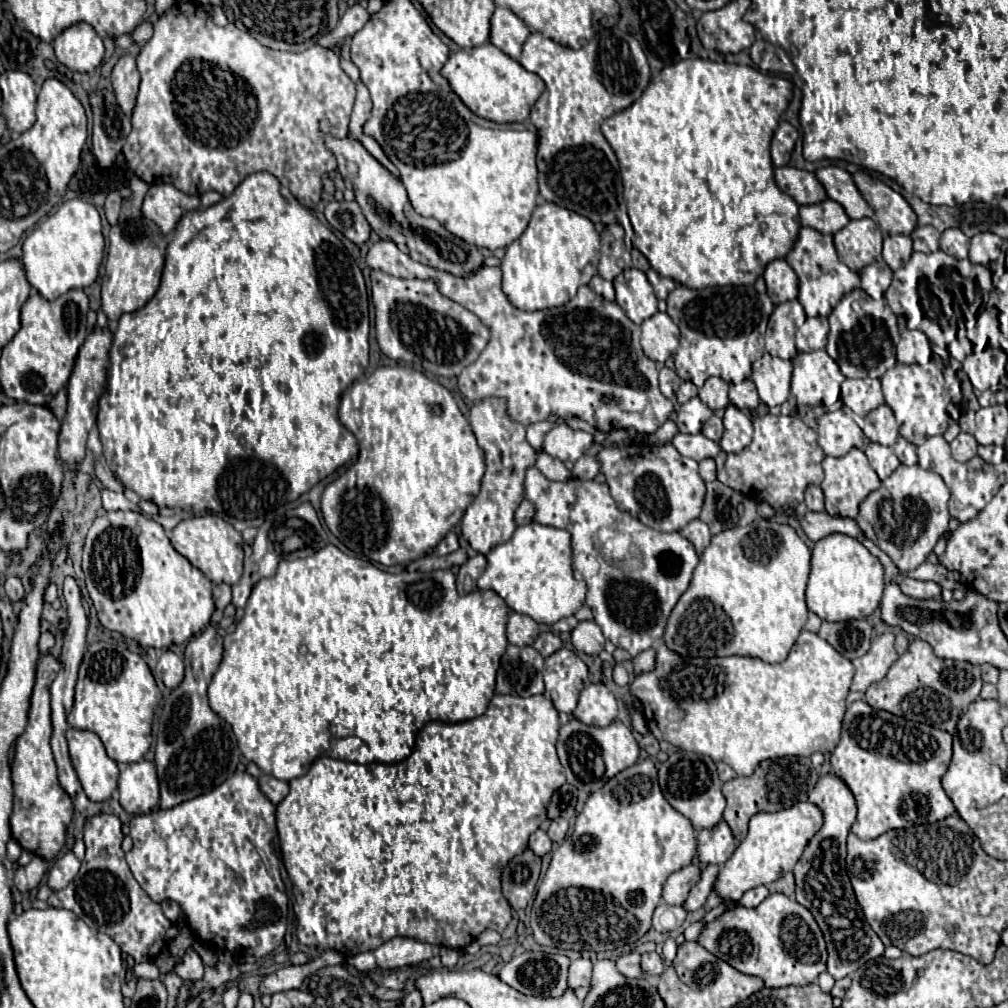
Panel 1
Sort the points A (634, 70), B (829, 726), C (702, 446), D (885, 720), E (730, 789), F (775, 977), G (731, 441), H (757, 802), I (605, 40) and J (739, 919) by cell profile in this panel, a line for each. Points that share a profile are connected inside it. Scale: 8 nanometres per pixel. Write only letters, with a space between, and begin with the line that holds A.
A I
B
C
D
E H
F J
G

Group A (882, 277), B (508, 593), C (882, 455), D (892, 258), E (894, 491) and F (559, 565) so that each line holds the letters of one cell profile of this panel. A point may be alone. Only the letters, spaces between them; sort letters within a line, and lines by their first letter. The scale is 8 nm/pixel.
A
B F
C
D
E

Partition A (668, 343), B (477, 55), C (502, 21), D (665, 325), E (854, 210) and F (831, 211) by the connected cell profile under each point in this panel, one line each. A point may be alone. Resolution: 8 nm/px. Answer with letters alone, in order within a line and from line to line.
A D
B
C
E
F

